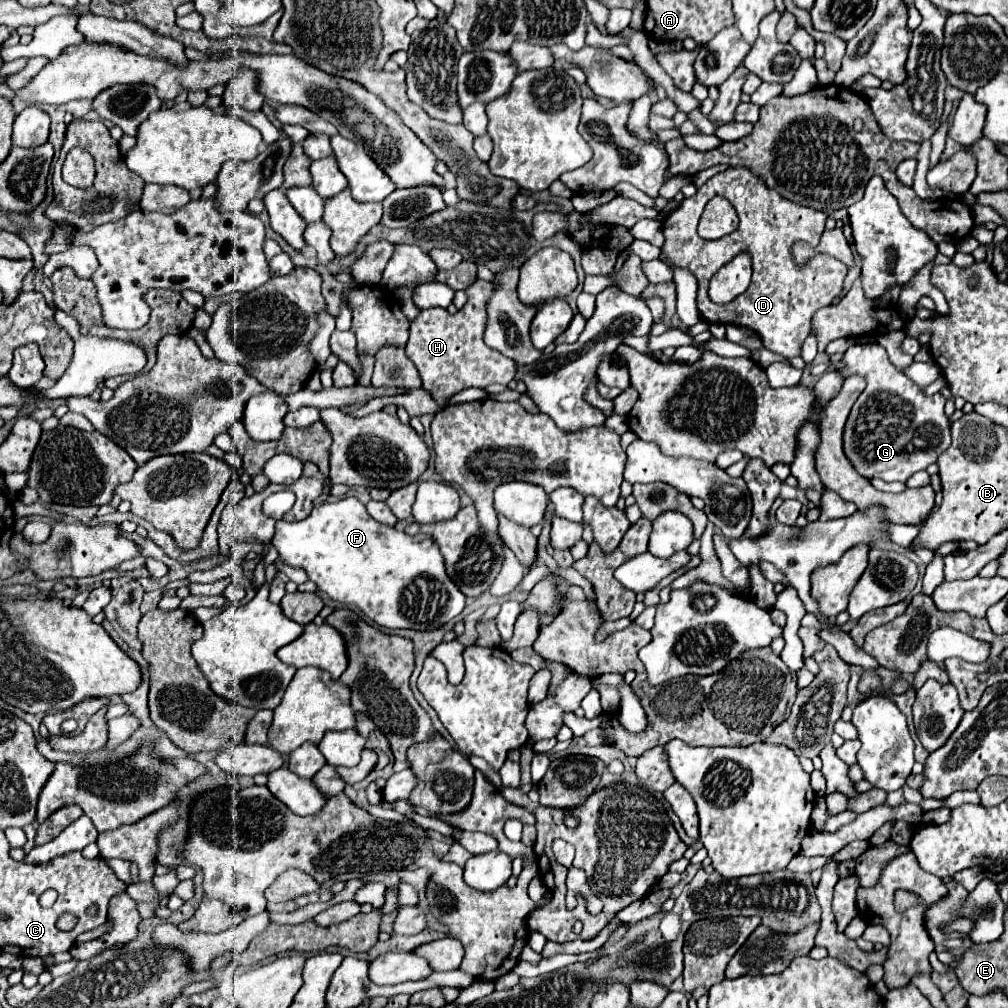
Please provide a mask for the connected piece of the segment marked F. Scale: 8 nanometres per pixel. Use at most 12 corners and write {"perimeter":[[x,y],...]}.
{"perimeter":[[352,495],[278,521],[272,545],[330,599],[436,629],[464,593],[432,537]]}

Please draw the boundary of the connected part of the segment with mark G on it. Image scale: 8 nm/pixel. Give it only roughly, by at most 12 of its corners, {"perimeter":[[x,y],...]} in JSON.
{"perimeter":[[880,343],[842,375],[866,389],[844,451],[868,479],[906,481],[950,447],[944,395],[924,395]]}

